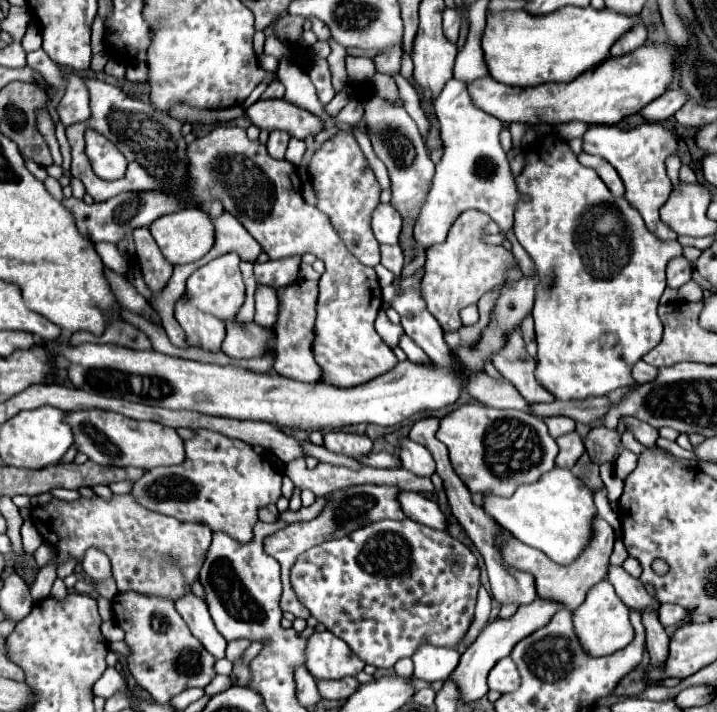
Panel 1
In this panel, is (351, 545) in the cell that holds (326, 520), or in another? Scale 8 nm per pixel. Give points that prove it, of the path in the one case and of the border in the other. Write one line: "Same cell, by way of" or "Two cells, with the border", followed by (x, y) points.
Two cells, with the border (294, 565), (305, 551), (333, 539), (342, 539), (365, 525), (370, 525), (383, 519), (400, 521)

